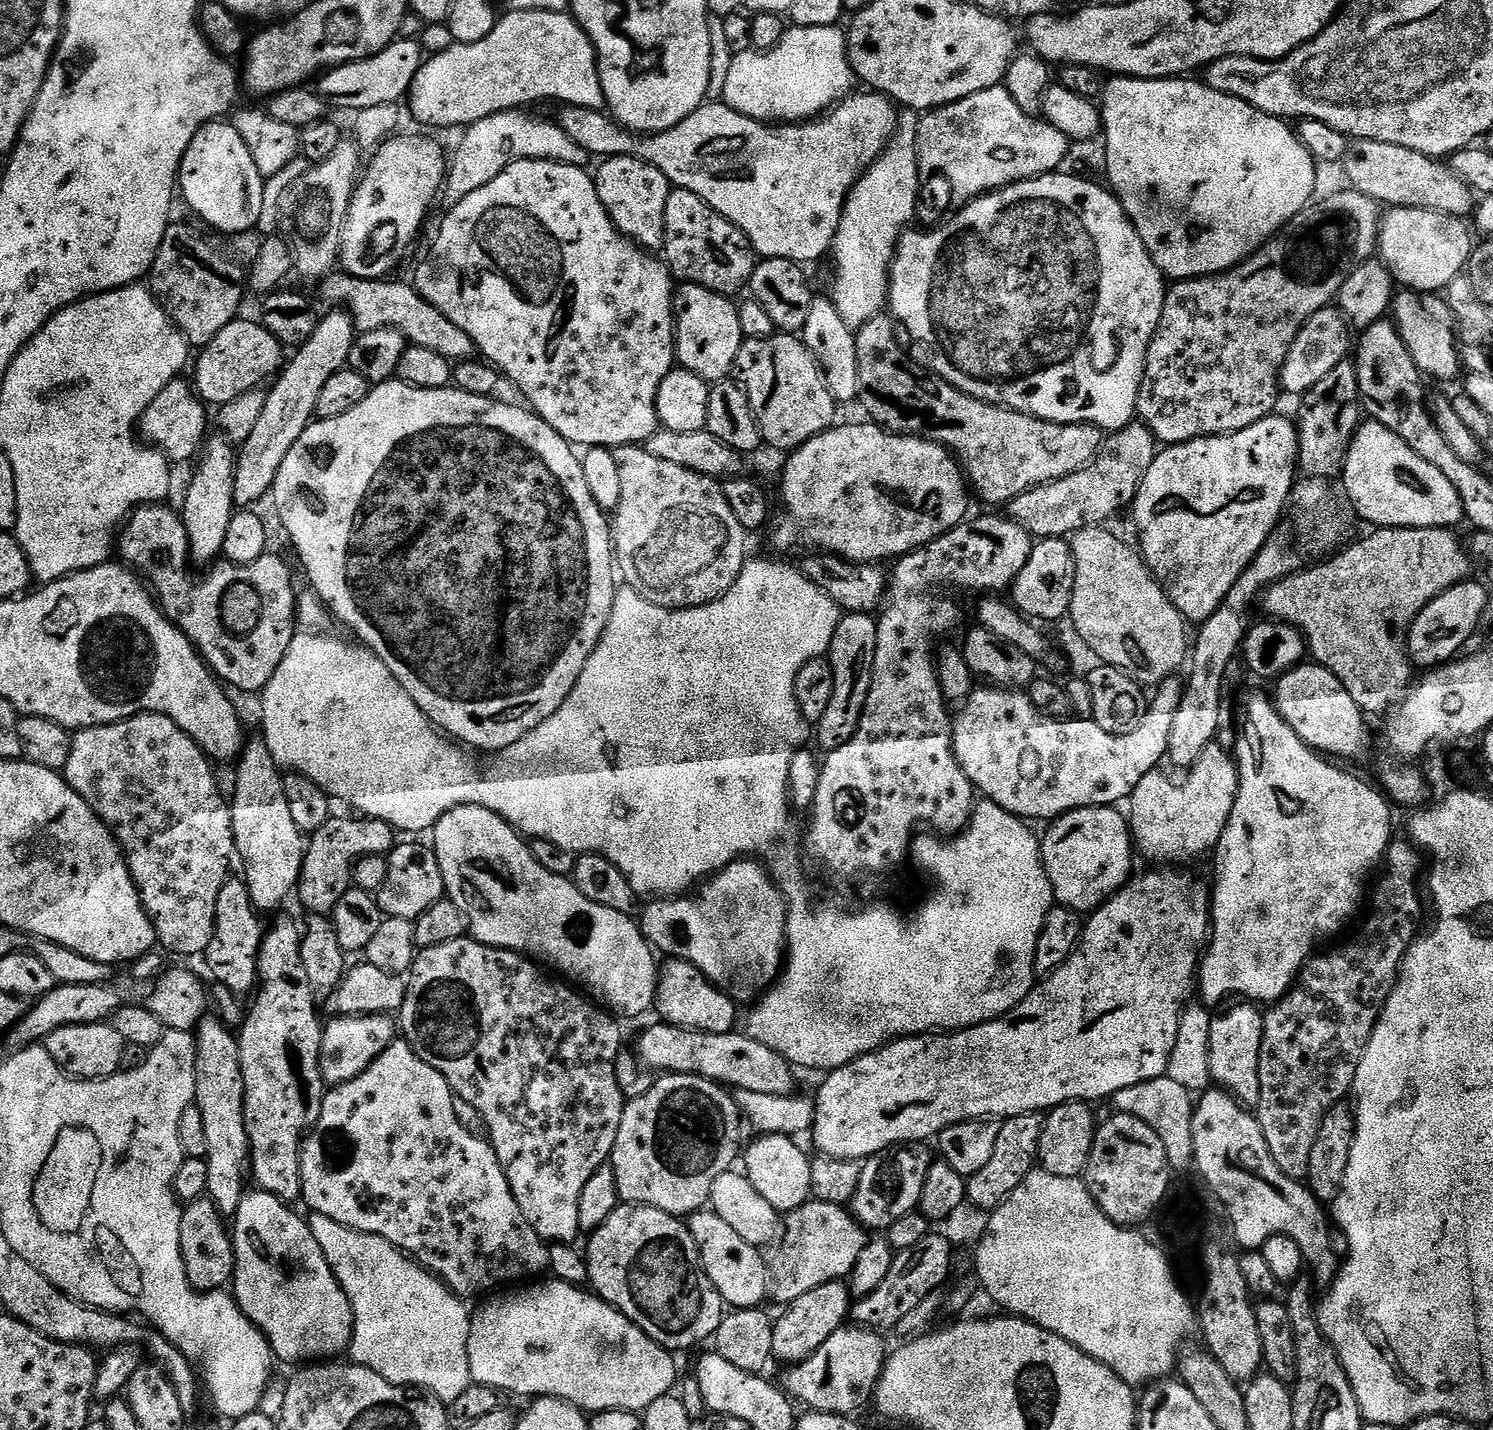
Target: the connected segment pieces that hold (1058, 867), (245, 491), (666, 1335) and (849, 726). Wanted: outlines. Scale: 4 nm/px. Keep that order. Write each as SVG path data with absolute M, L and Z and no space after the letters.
M1116 806L1079 808L1060 817L1042 836L1040 856L1059 907L1091 914L1132 879L1132 829L1129 817L1125 813L1123 816L1120 810Z
M332 310L329 316L319 317L314 334L299 345L297 352L300 353L283 365L282 371L267 389L262 418L258 418L250 438L246 438L238 448L234 474L234 502L237 506L256 506L263 496L265 499L271 493L278 470L282 470L282 462L286 462L286 454L290 454L294 442L298 442L309 424L313 423L318 390L322 390L322 386L326 386L327 380L334 378L338 370L346 367L357 335L347 311Z
M621 1203L610 1214L610 1218L606 1218L606 1222L602 1222L602 1226L591 1233L587 1237L587 1240L588 1252L586 1251L586 1259L588 1262L588 1284L591 1291L599 1296L601 1300L606 1301L612 1307L619 1310L626 1318L630 1318L630 1322L637 1324L651 1340L658 1342L662 1347L671 1350L673 1353L679 1354L683 1348L692 1348L695 1344L702 1343L703 1340L711 1341L715 1337L718 1326L724 1321L726 1305L724 1299L718 1294L714 1282L710 1282L710 1278L704 1273L704 1267L698 1254L698 1246L690 1234L687 1223L681 1217L671 1216L657 1208L646 1208Z
M849 612L841 615L838 630L834 630L834 638L830 642L826 657L834 670L834 695L830 698L830 706L826 709L826 714L822 714L820 723L814 728L814 740L816 736L825 753L838 750L838 746L846 746L846 742L850 742L850 738L854 738L858 730L858 722L862 718L862 710L866 706L872 681L874 650L878 642L876 622L875 615L866 612Z

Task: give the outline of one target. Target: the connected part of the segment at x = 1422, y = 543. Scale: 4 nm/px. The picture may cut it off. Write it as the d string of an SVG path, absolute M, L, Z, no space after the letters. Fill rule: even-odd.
M1376 528L1369 532L1372 533L1362 537L1357 544L1352 544L1349 548L1341 547L1339 551L1332 554L1337 554L1337 556L1332 556L1329 560L1314 565L1313 568L1301 567L1284 580L1274 582L1269 588L1264 589L1262 605L1264 604L1265 610L1268 611L1267 615L1271 619L1282 624L1289 624L1291 628L1299 628L1300 634L1304 638L1307 655L1315 663L1332 671L1334 678L1338 678L1338 682L1342 682L1346 694L1350 694L1350 698L1354 698L1354 702L1360 707L1361 712L1365 714L1381 712L1384 714L1403 700L1405 692L1414 683L1414 675L1412 676L1414 665L1408 658L1408 631L1412 629L1412 623L1416 621L1418 614L1422 614L1422 610L1426 610L1426 606L1434 598L1438 598L1438 594L1450 590L1456 584L1465 583L1471 577L1468 575L1472 572L1474 561L1462 540L1460 544L1459 538L1455 536L1457 533L1447 528Z

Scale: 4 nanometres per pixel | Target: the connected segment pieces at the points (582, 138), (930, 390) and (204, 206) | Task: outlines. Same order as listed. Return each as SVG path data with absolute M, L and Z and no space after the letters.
M871 90L860 91L844 97L843 100L833 104L827 112L807 122L797 123L795 126L769 126L767 123L759 120L751 120L742 114L738 114L723 102L705 102L700 107L695 108L685 120L678 122L678 126L655 134L630 132L627 128L617 124L615 119L607 111L590 110L589 108L574 106L573 104L563 105L559 109L561 112L557 116L554 116L554 123L564 131L566 138L570 138L570 142L577 144L582 151L588 153L589 157L637 156L639 160L645 160L654 166L658 166L658 170L662 170L662 174L666 174L666 178L672 185L698 194L698 198L702 198L702 202L706 202L714 211L725 216L730 222L734 222L734 226L738 226L738 230L742 230L746 234L748 241L752 243L752 249L755 250L757 257L786 258L801 266L808 266L811 260L820 260L823 256L825 259L831 253L832 243L834 242L836 231L840 225L840 219L844 213L844 204L848 201L852 187L864 175L864 169L871 166L884 153L885 148L888 146L888 141L892 139L898 127L898 115L896 116L895 112L897 109L894 107L893 101L889 100L887 96L877 94Z
M888 314L876 316L870 322L866 322L860 328L855 329L856 349L858 350L858 382L860 383L859 403L864 403L864 408L869 412L871 423L879 424L881 428L895 432L897 436L917 436L923 440L929 440L935 444L940 444L943 448L949 449L956 458L956 463L960 466L960 471L964 473L971 491L976 492L988 504L1007 505L1009 500L1018 498L1024 492L1031 492L1034 488L1039 488L1041 484L1049 484L1051 480L1061 480L1078 470L1082 470L1087 464L1091 464L1092 459L1100 453L1100 446L1104 443L1106 436L1099 428L1092 424L1055 424L1049 420L1039 420L1036 416L1027 416L1024 412L1015 412L1013 408L1003 408L997 404L987 404L962 390L955 388L953 384L947 384L940 376L933 376L927 368L917 366L910 359L909 353L900 349L900 344L896 341L897 325L893 317Z
M213 122L194 134L180 163L178 192L210 227L236 236L257 227L262 214L265 181L266 177L254 164L242 135L231 122Z

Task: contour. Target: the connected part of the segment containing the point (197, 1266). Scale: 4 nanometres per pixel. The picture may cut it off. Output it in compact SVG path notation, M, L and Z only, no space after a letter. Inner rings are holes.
M196 1199L184 1208L180 1245L188 1284L196 1292L219 1292L233 1283L236 1274L236 1251L232 1245L232 1234L226 1218L212 1200Z

